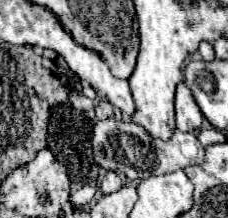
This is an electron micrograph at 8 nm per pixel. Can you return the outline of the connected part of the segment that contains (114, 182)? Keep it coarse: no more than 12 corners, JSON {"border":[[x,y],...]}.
{"border":[[115,172],[101,180],[103,194],[117,192],[123,186]]}

